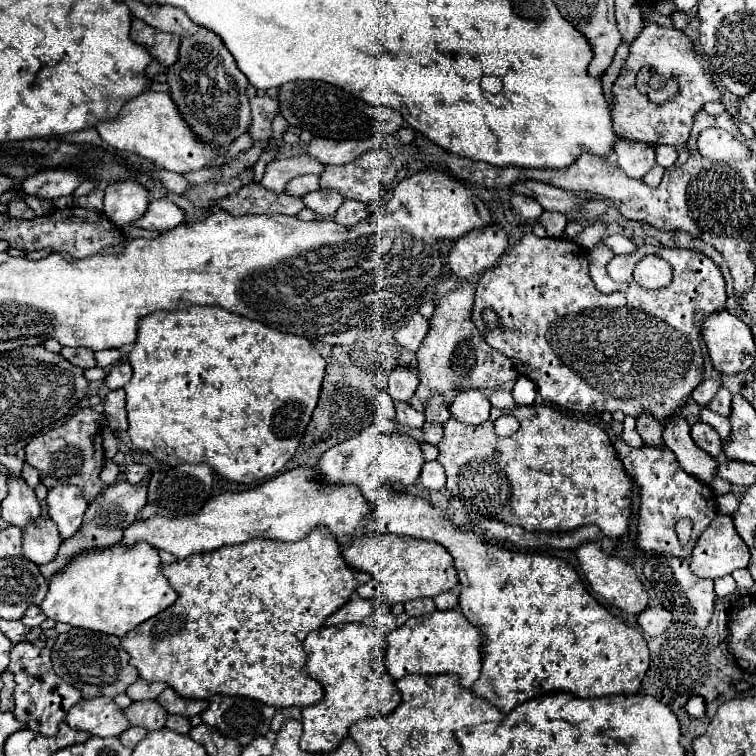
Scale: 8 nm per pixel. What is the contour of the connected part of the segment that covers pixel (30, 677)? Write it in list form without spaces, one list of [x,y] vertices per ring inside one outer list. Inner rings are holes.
[[[18,643],[10,651],[10,667],[8,667],[14,677],[16,677],[16,687],[14,687],[14,715],[18,721],[26,723],[28,729],[34,733],[42,735],[56,735],[58,725],[66,719],[68,711],[72,705],[76,705],[82,695],[72,687],[70,683],[64,683],[54,671],[52,671],[52,661],[50,661],[50,649],[46,647],[36,647],[32,643]]]

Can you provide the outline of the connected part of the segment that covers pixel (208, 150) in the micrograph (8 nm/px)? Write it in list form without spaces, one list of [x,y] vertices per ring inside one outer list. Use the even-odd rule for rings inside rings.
[[[144,91],[138,97],[132,97],[130,103],[124,103],[118,117],[96,123],[96,131],[108,145],[112,145],[120,151],[130,151],[140,157],[146,157],[156,167],[176,171],[176,173],[198,171],[206,163],[210,163],[212,159],[222,155],[214,147],[198,141],[198,137],[190,131],[186,121],[180,117],[180,113],[168,93]]]

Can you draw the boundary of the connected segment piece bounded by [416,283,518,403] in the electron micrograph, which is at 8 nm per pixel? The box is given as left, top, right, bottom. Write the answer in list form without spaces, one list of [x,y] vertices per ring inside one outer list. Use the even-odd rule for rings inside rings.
[[[460,283],[454,291],[438,301],[434,315],[430,317],[428,335],[418,349],[420,385],[416,393],[422,403],[426,403],[426,397],[430,397],[434,391],[442,393],[448,403],[452,403],[460,385],[470,385],[474,389],[496,389],[518,377],[508,359],[492,349],[472,323],[474,291],[476,283]]]

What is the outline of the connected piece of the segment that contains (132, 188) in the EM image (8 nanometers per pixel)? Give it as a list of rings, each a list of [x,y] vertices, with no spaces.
[[[112,183],[112,187],[106,187],[104,213],[114,225],[130,225],[132,221],[140,219],[146,209],[148,191],[144,191],[140,183]]]

